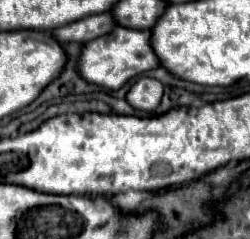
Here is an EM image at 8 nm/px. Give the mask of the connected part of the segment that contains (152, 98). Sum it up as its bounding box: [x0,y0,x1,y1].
[126,78,162,110]

